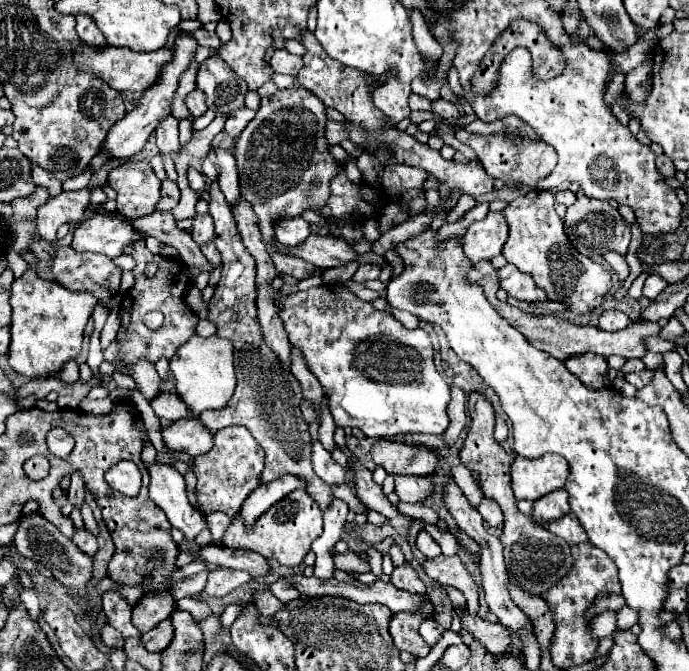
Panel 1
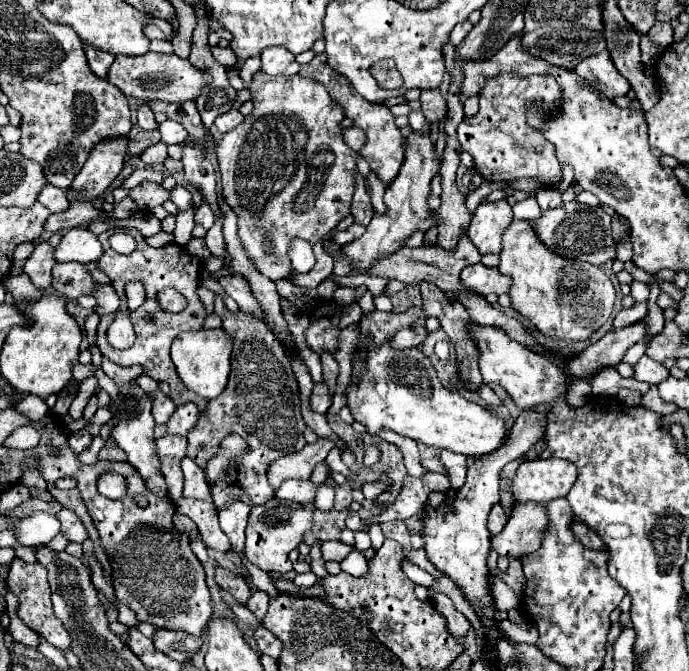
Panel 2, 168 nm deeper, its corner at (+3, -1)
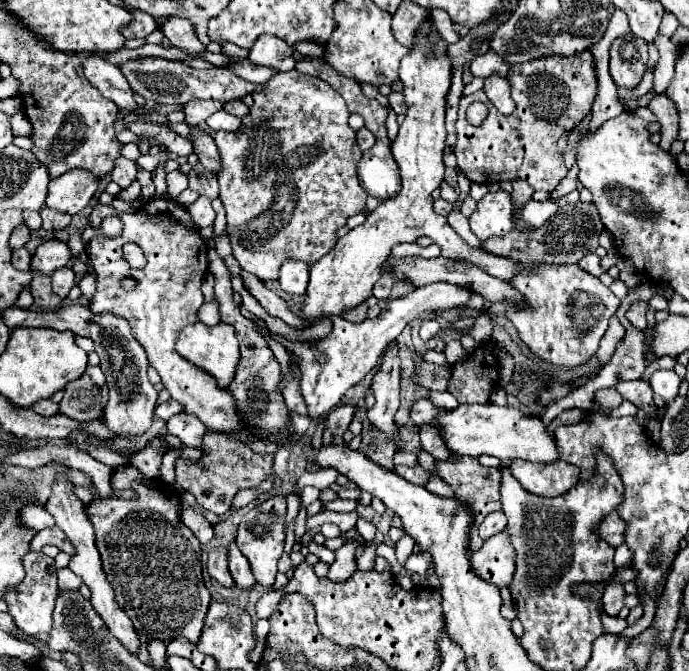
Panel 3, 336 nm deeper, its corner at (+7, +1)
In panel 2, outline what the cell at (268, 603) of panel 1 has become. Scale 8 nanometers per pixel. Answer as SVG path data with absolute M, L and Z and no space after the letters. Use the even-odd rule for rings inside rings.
M217 568L215 570L215 582L223 590L227 590L237 602L247 604L247 600L251 596L251 590L249 590L249 586L247 586L247 582L245 582L243 576L239 576L239 574L235 574L235 572L227 570L227 568Z

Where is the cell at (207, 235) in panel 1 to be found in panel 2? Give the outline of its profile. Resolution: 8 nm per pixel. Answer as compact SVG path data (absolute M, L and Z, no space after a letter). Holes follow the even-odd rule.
M203 202L203 204L197 208L197 212L195 212L195 224L201 224L205 230L209 230L209 228L213 226L213 222L215 222L213 210L211 210L211 206L209 206L207 202Z

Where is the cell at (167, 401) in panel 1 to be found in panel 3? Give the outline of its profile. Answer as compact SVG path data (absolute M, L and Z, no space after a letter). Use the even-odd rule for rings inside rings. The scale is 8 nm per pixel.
M175 414L173 418L167 420L167 430L169 434L177 436L183 446L193 446L193 448L201 448L201 438L205 432L203 422L199 422L199 418L195 414Z

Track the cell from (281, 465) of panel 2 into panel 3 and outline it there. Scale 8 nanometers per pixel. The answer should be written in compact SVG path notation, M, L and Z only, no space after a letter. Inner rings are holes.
M345 404L345 406L339 406L335 408L323 422L323 430L325 432L331 432L331 434L339 434L343 436L353 420L353 404Z

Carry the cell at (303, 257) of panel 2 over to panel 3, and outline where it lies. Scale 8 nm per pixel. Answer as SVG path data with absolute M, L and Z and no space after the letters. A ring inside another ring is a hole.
M285 262L279 272L279 282L285 292L291 294L305 294L307 284L309 284L309 266L303 262Z

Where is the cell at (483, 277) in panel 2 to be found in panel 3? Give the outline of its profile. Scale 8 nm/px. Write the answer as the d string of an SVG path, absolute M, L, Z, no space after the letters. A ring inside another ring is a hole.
M435 282L429 286L415 288L411 294L391 300L385 310L375 320L365 320L361 324L353 324L343 320L341 316L331 316L333 332L327 338L317 340L315 344L303 344L295 342L289 344L289 348L299 356L299 368L301 368L301 394L305 398L305 404L309 408L309 416L321 416L333 406L341 402L341 396L355 386L359 380L365 378L365 374L377 364L379 354L385 350L389 342L393 342L403 328L413 322L423 312L441 312L441 310L455 310L463 308L473 296L473 290L461 290L461 286L449 286L447 282Z

